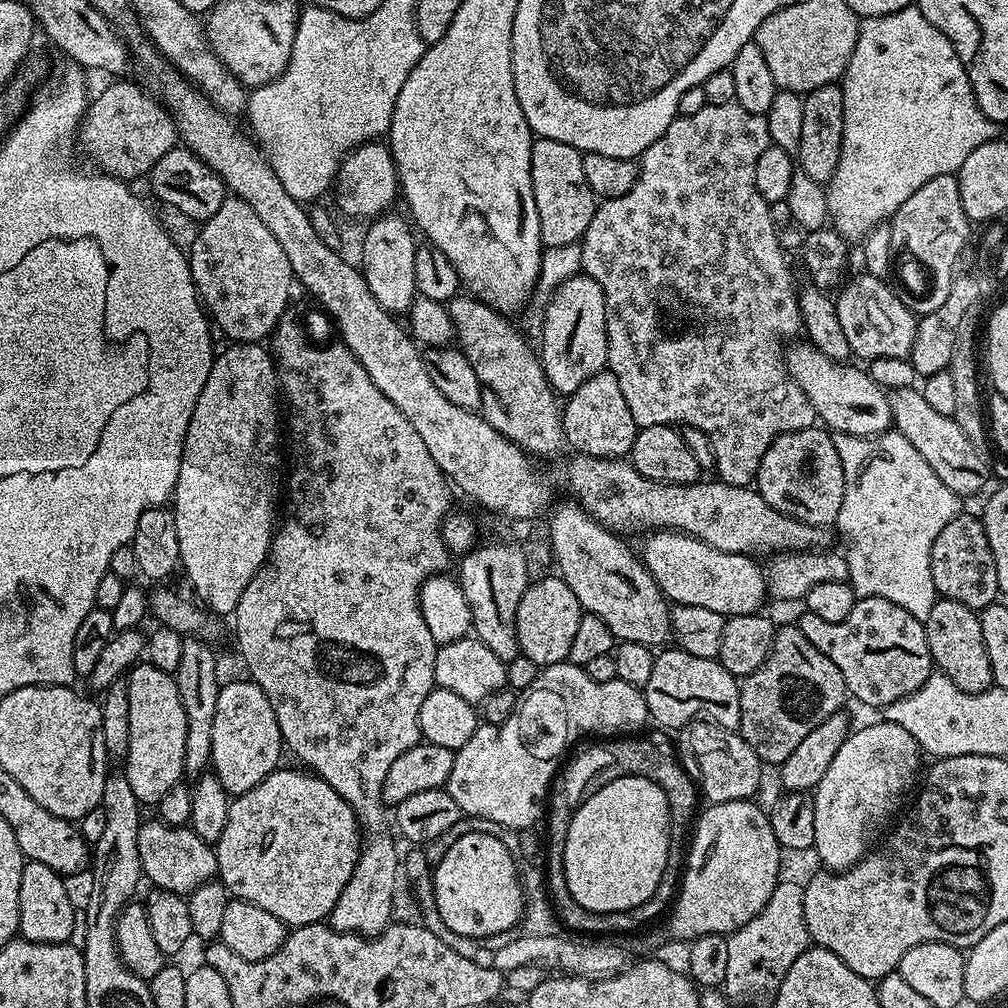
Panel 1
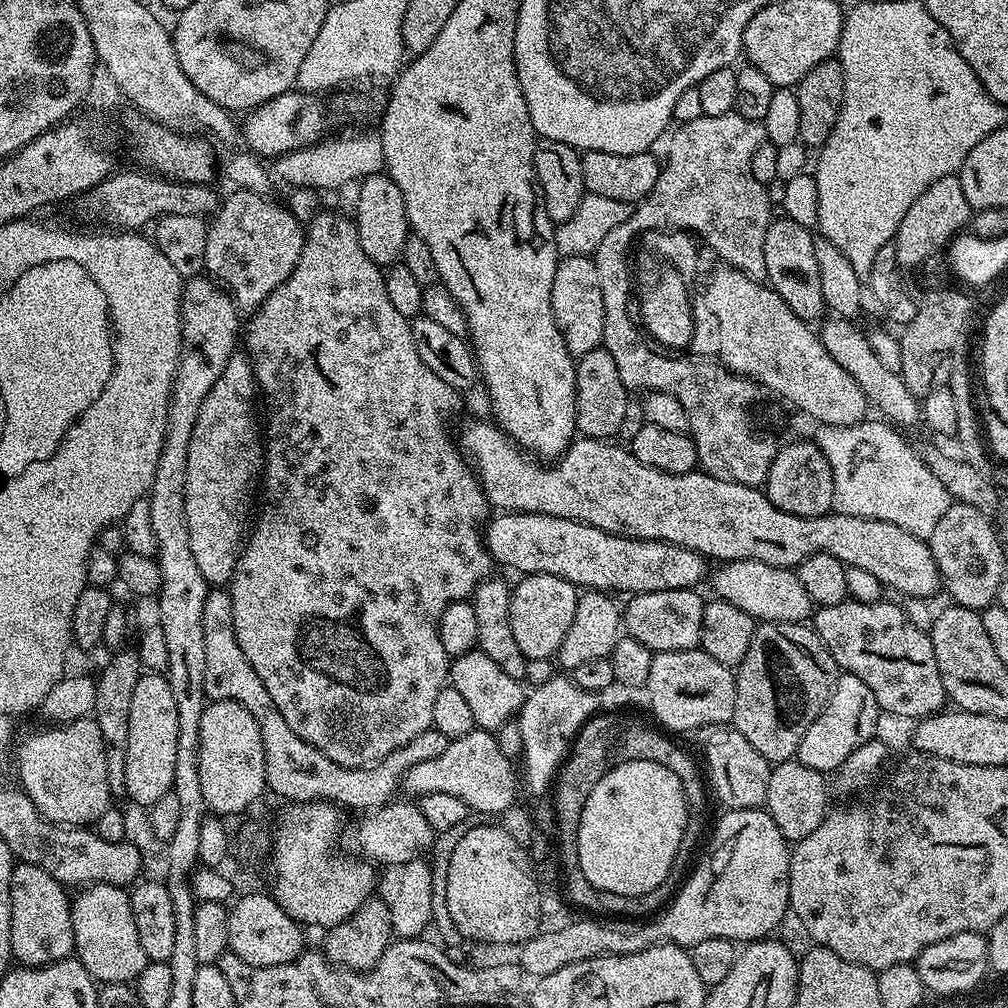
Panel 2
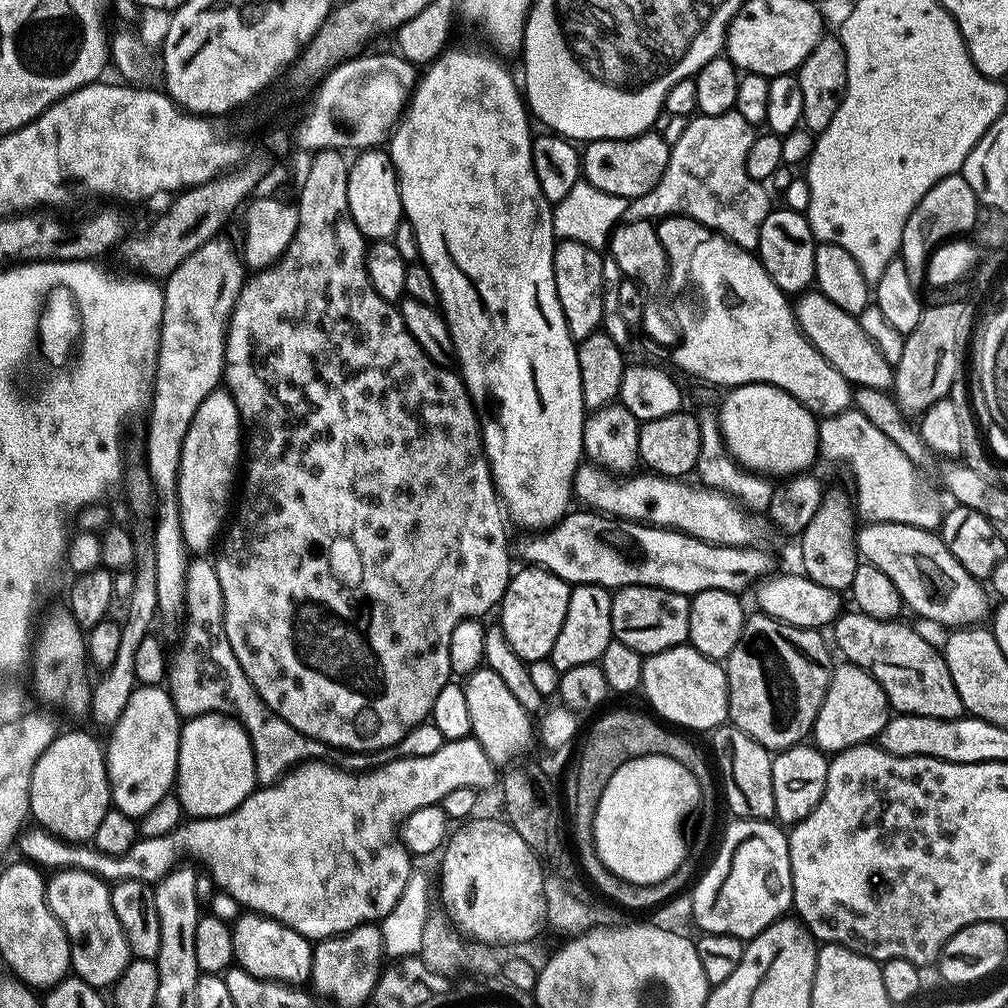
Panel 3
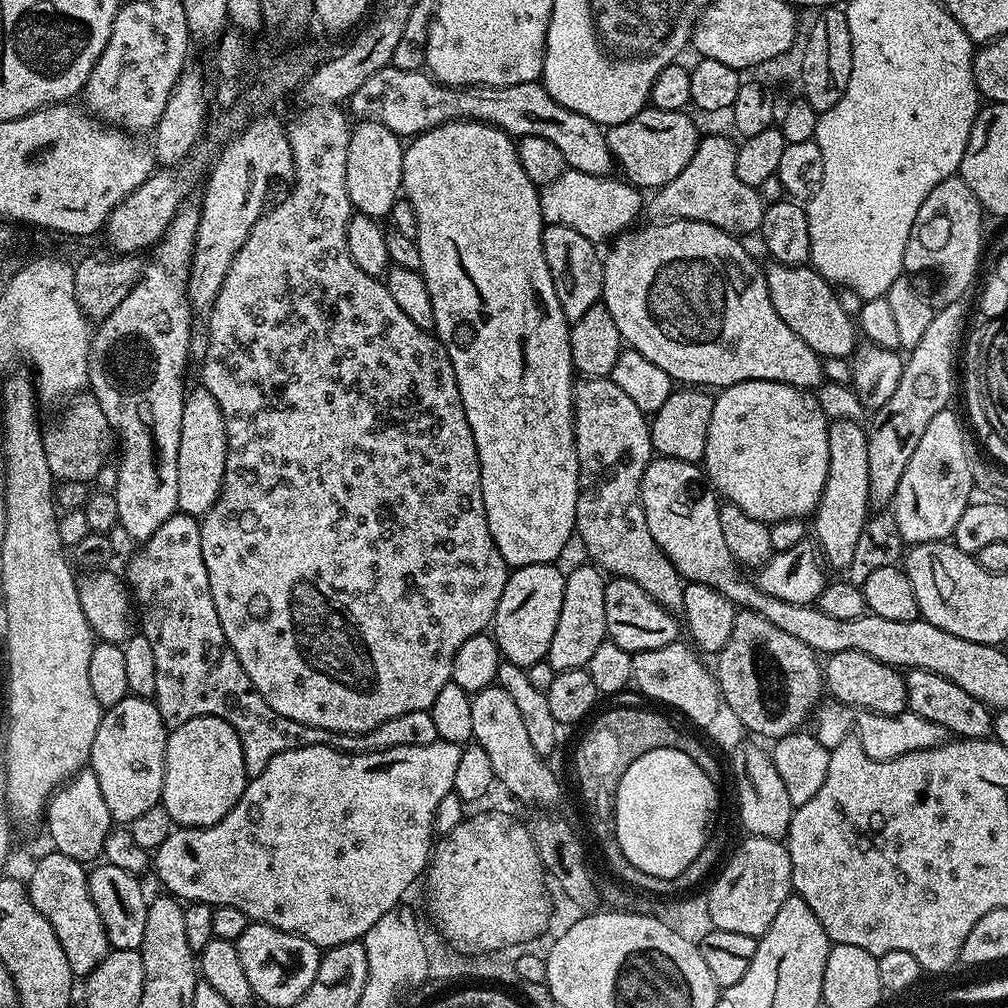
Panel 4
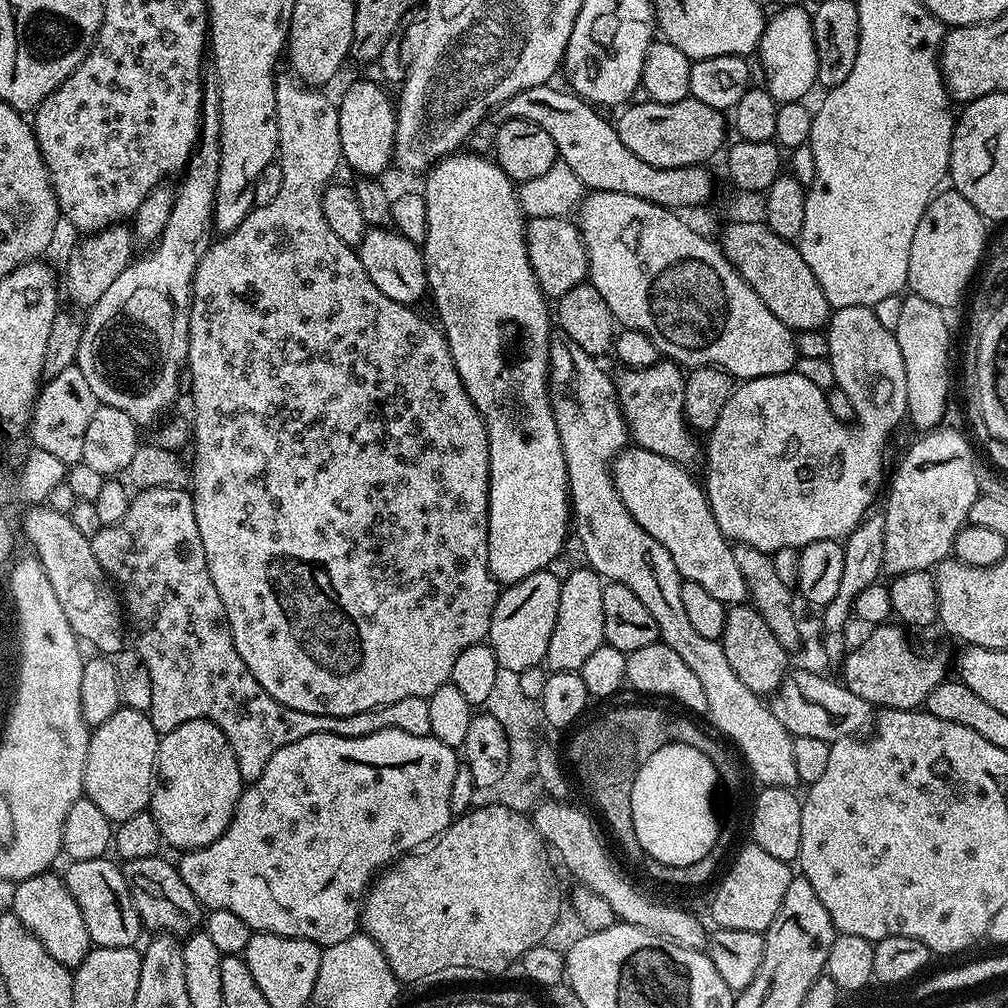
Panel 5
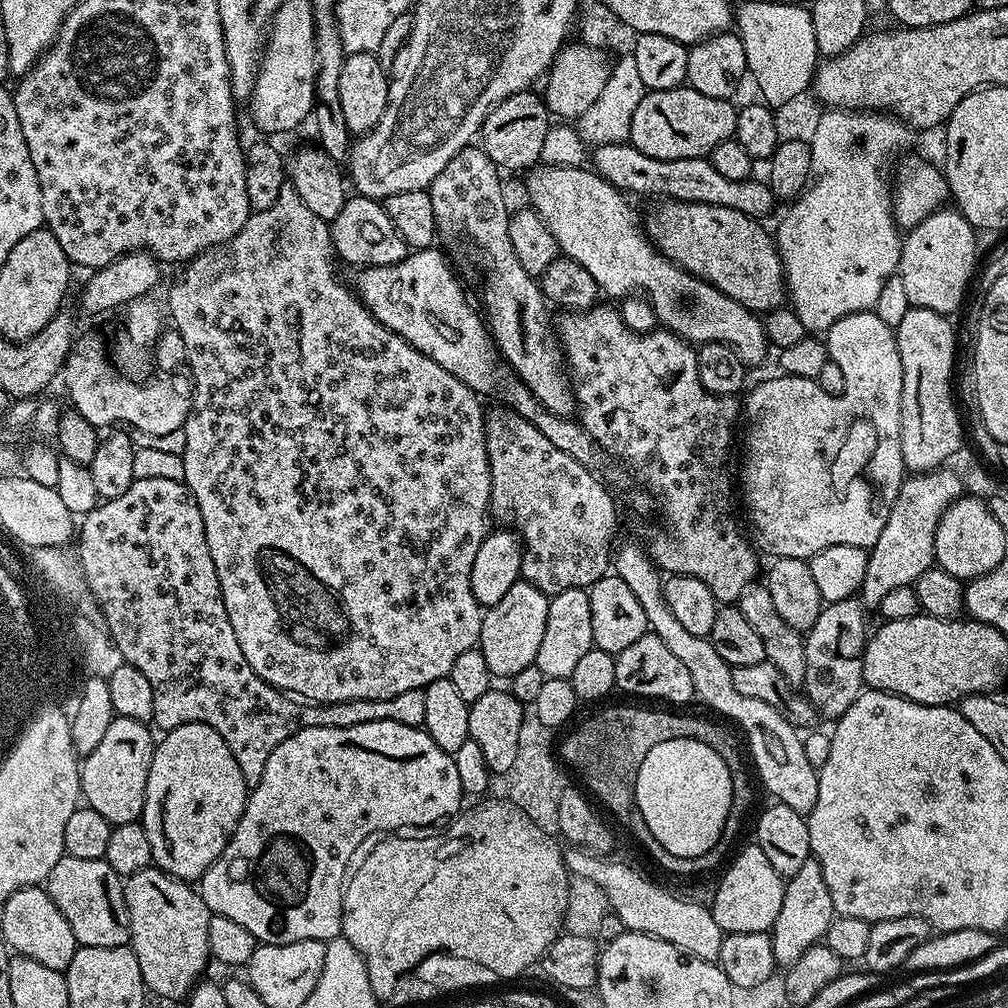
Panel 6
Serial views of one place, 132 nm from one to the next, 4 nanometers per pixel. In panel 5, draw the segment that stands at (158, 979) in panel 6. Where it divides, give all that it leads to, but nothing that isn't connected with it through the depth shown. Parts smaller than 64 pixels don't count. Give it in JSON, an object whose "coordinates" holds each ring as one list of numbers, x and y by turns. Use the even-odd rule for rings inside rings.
{"coordinates":[[158,855,123,861,126,886,145,929,153,928,151,931,156,934,184,938,201,927,202,905,196,901,194,894,190,894,190,886,182,882,179,867,164,859,163,855]]}

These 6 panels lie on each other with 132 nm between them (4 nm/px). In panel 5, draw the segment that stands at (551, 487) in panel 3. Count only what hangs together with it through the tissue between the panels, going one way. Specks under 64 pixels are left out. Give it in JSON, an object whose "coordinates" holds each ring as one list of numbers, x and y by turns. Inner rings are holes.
{"coordinates":[[460,150,445,156,437,164,432,165,423,177,422,191,426,202,426,222,428,233,422,245,424,265,428,275,428,292,430,300,436,303,436,312,440,315,439,327,448,339,448,349,454,358,454,366,462,378,462,386,480,411,488,435,488,569,497,585,507,586,522,582,522,578,530,578,530,574,545,571,556,560,556,555,564,548,564,539,570,536,570,497,568,495,568,475,566,474,566,458,562,450,562,442,558,438,558,426,554,422,552,403,548,397,548,343,552,341,554,331,550,319,550,304,543,290,532,273,530,258,526,250,524,229,526,217,520,209,520,197,517,185,502,171,495,159,484,156,471,156,468,150]]}

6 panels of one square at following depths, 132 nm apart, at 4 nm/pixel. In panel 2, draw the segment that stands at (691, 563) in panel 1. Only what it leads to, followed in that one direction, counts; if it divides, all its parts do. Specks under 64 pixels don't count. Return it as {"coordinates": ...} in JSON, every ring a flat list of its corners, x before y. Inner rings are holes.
{"coordinates":[[729,560,717,568,720,569,717,570,716,577,715,572,711,577,712,584,716,587,715,595,730,602,730,606,738,606,738,610,750,614,757,622,798,624,813,615,812,600,795,571,757,560]]}

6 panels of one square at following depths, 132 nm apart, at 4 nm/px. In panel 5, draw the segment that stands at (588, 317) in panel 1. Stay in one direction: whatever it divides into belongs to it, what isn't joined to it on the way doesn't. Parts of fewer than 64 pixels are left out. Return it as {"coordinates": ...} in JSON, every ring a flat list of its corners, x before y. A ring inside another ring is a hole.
{"coordinates":[[562,216,531,218,524,229,524,237,532,273,545,297,558,298,588,280,588,251,579,227,571,219]]}

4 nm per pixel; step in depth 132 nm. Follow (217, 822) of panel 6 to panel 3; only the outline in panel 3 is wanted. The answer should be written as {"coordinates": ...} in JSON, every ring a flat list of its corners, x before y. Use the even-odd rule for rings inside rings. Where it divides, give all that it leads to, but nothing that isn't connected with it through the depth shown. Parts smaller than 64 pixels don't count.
{"coordinates":[[207,712,183,721,178,746,174,795,192,818,225,816,256,791,254,750,250,738,235,716]]}

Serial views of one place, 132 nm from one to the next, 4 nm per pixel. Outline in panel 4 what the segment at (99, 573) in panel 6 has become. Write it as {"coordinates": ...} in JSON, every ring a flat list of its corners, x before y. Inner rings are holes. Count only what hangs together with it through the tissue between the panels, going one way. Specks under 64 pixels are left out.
{"coordinates":[[177,511,150,539,143,541,132,555,127,557,128,576,126,583,138,613,138,628,154,649,155,663,155,701,158,714,162,714,162,722,169,730,190,722,192,716,213,716,222,718,234,726,238,738,242,742,244,769,249,778,262,774,270,762,278,754,291,748,302,746,330,746,339,752,377,752,390,750,394,746,426,746,440,739,434,727,431,711,410,710,406,714,398,714,398,718,390,718,369,732,331,732,318,726,306,726,302,722,294,722,294,718,282,718,278,710,270,710,266,706,266,698,254,690,250,678,246,678,246,670,242,670,242,662,238,662,238,654,226,642,226,634,222,634,222,622,218,622,218,610,214,610,214,598,210,594,210,578,206,570,206,562,202,558,202,538,200,537,200,520]]}

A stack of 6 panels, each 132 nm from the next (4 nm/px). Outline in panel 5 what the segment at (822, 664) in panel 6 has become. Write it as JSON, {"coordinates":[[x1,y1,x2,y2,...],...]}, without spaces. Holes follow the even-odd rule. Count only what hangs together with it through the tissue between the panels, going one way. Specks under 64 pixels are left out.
{"coordinates":[[869,514,864,521,844,537,844,562,842,564,842,582,838,586,838,594,829,604,823,605,824,628,828,633,824,636,824,648,832,660,839,661,845,655,844,636,840,631,853,619,852,603,866,586,877,583,884,572,884,555,886,554,886,534,884,533,884,517,880,514]]}

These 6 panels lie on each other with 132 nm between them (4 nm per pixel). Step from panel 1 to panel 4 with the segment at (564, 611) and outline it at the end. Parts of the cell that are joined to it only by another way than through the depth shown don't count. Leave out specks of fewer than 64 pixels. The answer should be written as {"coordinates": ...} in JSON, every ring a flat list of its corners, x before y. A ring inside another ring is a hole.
{"coordinates":[[535,564,509,571,506,590,502,590,502,598,498,598,496,613,490,625,490,635,495,640,503,659,527,669,534,662,547,657,550,638,554,638,554,630,558,627,558,614,562,614,565,573,559,572,558,569,556,564]]}

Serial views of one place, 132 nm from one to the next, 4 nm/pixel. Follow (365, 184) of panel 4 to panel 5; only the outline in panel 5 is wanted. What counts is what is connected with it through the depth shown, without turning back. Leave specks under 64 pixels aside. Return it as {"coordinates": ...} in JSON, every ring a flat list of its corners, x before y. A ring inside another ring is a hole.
{"coordinates":[[356,80,338,100,338,134,340,155,359,177,380,178,393,163,396,150,396,109,394,100,383,92,385,89,372,80]]}

